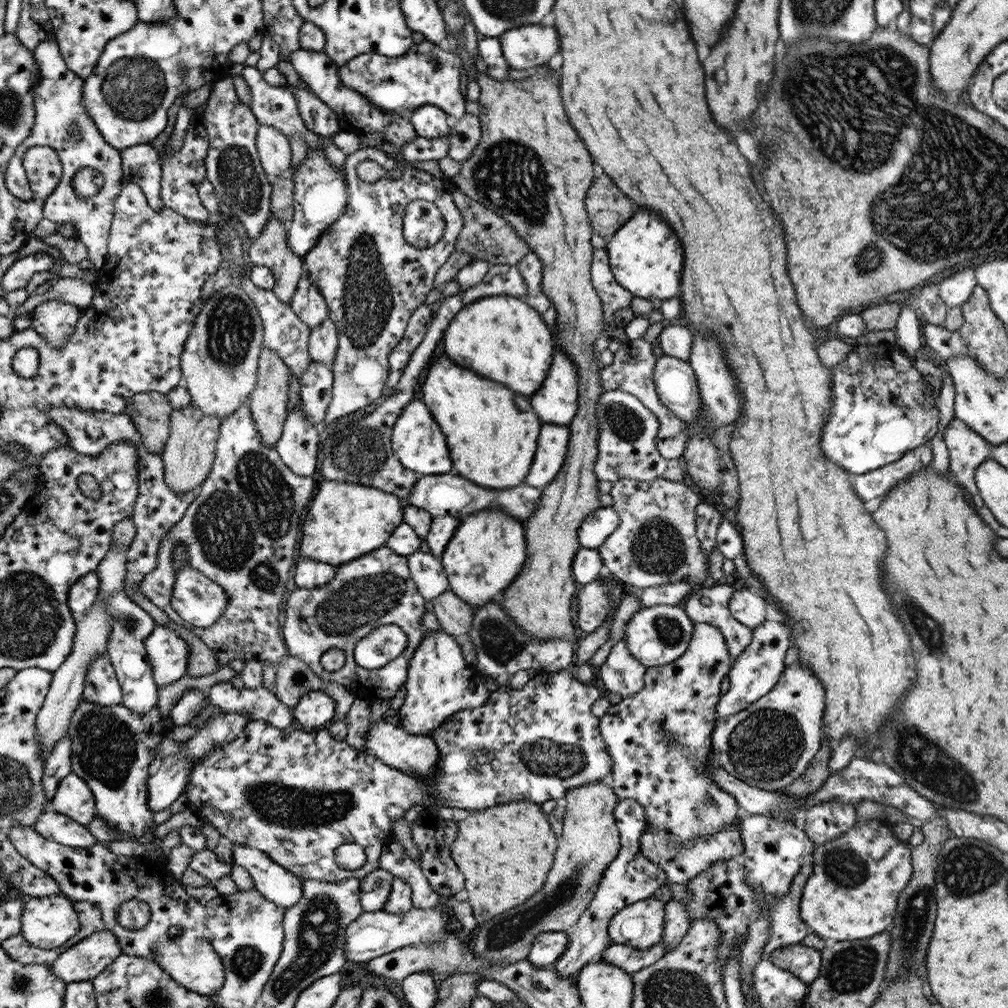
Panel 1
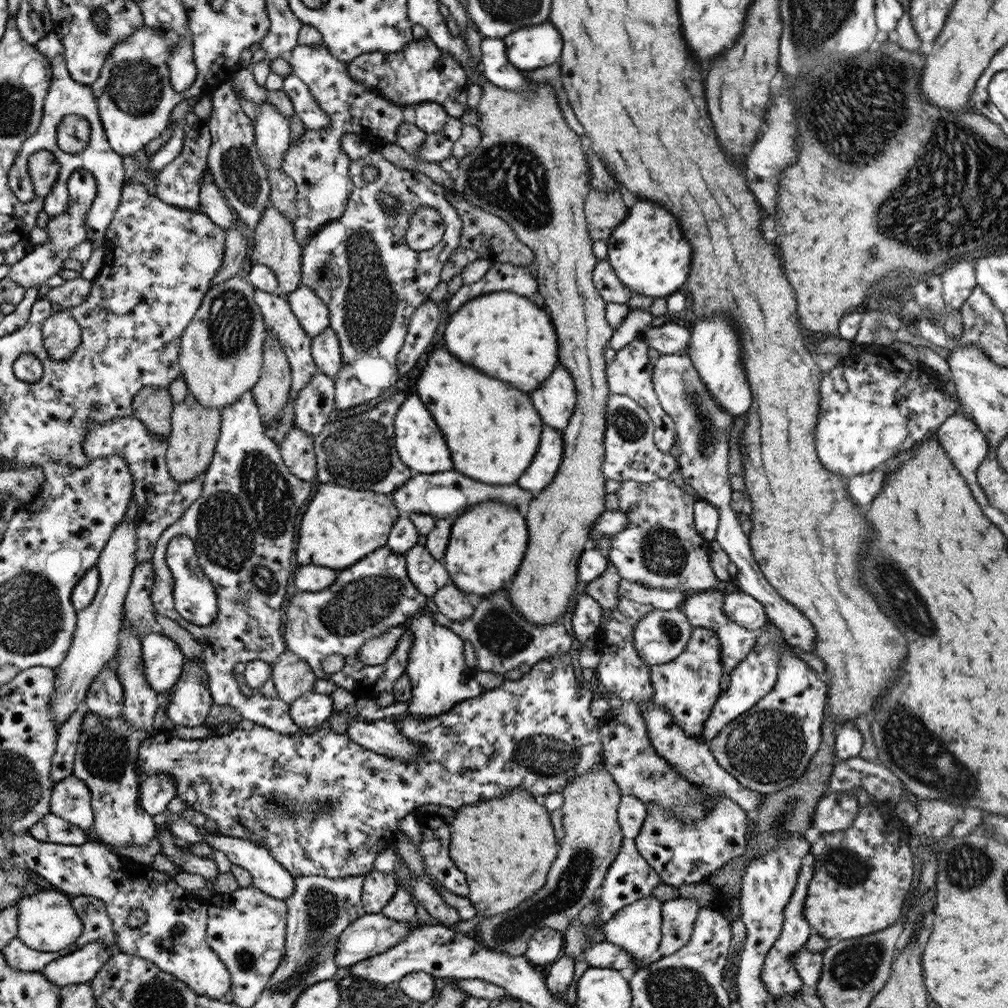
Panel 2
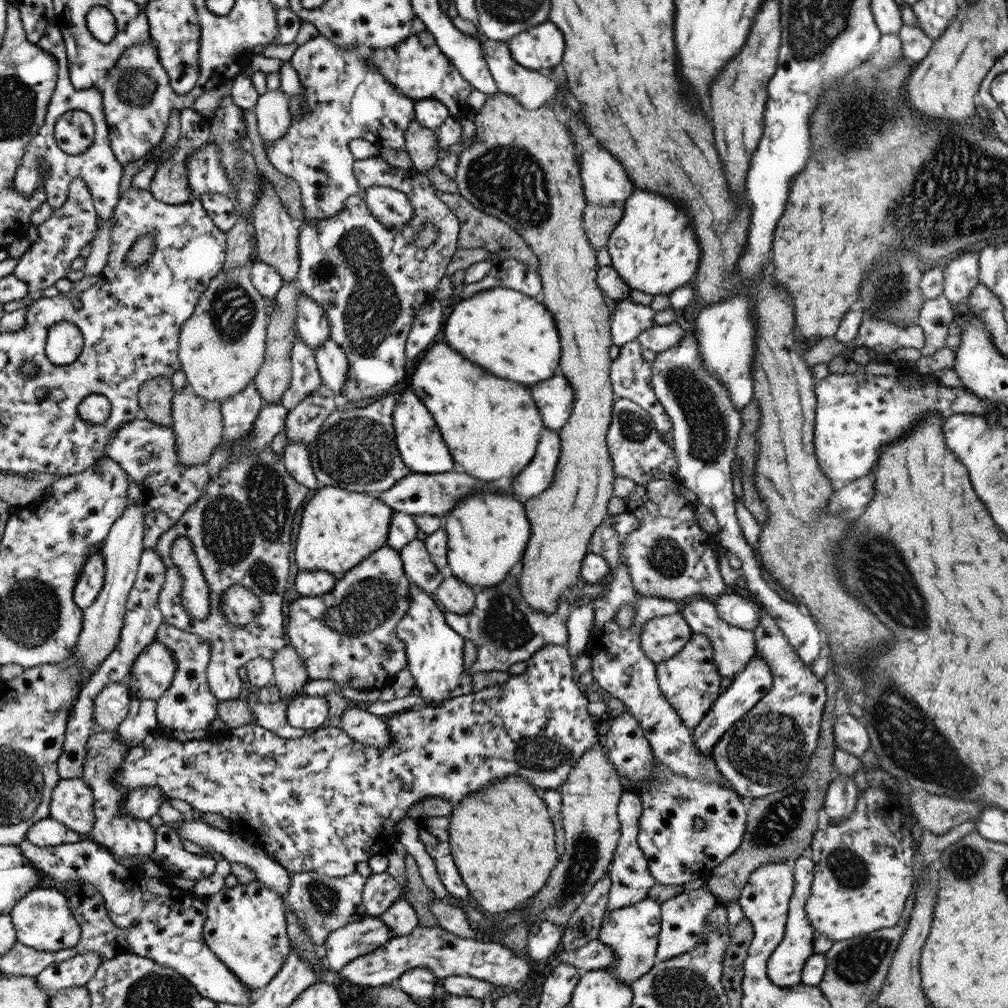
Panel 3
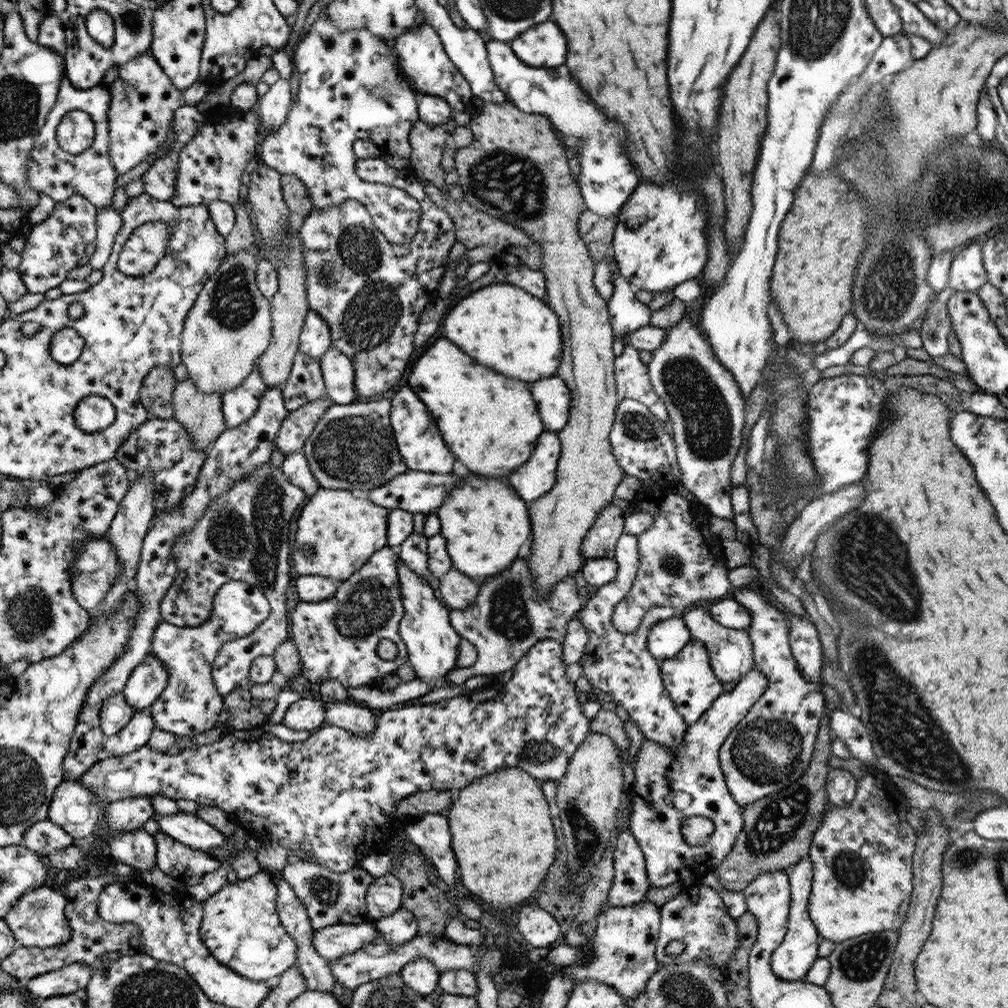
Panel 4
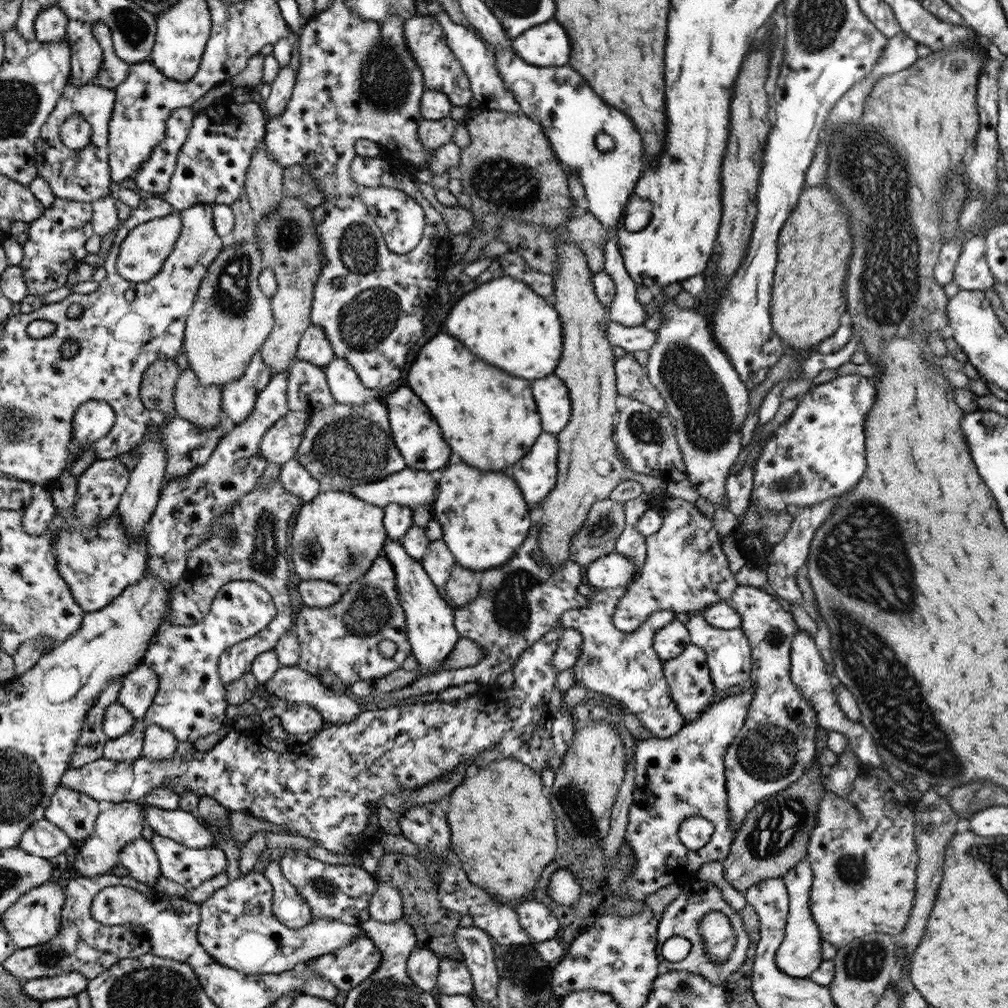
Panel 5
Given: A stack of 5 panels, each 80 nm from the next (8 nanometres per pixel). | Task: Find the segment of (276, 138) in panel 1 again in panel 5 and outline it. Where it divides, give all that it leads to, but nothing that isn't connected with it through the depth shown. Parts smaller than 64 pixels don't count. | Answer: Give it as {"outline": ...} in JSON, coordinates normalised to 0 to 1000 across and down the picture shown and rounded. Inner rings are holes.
{"outline":[[[288,64],[280,66],[273,78],[267,83],[269,90],[266,97],[257,100],[264,112],[264,116],[276,116],[283,111],[288,99],[295,74]]]}

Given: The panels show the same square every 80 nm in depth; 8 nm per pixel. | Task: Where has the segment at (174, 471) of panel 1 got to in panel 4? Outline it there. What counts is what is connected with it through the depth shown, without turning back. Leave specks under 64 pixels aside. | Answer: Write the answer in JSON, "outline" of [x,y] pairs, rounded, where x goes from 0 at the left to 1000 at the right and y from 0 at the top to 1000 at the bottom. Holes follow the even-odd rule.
{"outline":[[[188,375],[177,378],[172,388],[172,415],[179,418],[189,431],[191,445],[206,445],[217,435],[217,431],[223,428],[220,394],[217,391],[202,391]]]}

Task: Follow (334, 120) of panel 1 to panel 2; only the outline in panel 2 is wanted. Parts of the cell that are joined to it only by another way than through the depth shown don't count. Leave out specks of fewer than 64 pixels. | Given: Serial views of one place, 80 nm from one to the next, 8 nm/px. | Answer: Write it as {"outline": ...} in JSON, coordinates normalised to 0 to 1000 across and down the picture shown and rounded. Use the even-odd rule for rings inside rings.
{"outline":[[[293,72],[281,76],[281,90],[289,96],[293,111],[302,122],[304,129],[323,129],[327,117],[319,110],[318,105],[312,99],[308,88],[296,77]]]}

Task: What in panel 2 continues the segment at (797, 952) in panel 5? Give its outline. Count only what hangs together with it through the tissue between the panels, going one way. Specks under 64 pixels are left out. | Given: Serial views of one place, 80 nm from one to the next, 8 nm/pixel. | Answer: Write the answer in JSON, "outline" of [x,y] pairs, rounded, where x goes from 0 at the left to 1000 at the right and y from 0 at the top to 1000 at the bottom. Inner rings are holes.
{"outline":[[[798,852],[796,861],[791,871],[791,876],[784,890],[783,896],[778,901],[777,920],[772,933],[766,938],[762,943],[755,964],[755,971],[758,978],[762,981],[763,987],[773,991],[774,989],[789,988],[789,984],[796,980],[797,974],[793,969],[792,963],[787,955],[787,948],[799,940],[800,934],[807,927],[804,916],[800,913],[797,903],[801,890],[802,880],[806,873],[808,859],[806,852]]]}

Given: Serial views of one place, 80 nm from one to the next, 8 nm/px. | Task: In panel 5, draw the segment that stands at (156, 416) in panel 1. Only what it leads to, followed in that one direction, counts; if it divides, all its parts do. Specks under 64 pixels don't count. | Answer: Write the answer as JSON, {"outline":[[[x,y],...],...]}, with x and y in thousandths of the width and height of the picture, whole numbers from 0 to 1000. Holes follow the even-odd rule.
{"outline":[[[154,357],[142,372],[140,388],[142,402],[147,406],[173,413],[172,394],[178,370],[179,367],[175,357]]]}

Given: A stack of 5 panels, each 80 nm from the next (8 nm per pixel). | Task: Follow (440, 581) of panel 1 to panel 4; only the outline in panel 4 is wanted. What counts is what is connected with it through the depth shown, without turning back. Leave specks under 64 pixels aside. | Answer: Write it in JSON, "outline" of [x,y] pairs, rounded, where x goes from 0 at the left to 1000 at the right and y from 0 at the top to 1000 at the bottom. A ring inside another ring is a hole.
{"outline":[[[409,529],[397,542],[395,551],[415,571],[421,572],[433,585],[437,574],[428,570],[424,553],[424,533],[421,530]]]}

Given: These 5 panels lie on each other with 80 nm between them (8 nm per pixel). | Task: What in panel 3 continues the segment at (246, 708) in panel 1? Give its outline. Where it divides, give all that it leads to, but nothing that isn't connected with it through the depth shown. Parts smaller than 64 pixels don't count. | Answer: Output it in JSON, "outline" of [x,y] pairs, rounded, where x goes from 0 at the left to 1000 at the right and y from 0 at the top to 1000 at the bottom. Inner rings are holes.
{"outline":[[[250,377],[243,388],[238,389],[232,395],[220,399],[222,435],[219,436],[218,443],[227,452],[227,459],[219,466],[217,472],[208,474],[202,490],[172,520],[157,537],[158,551],[166,563],[165,578],[158,590],[158,604],[161,605],[163,616],[181,624],[182,627],[201,632],[210,639],[208,662],[204,664],[205,675],[208,677],[209,686],[218,695],[234,693],[240,685],[240,675],[236,665],[243,662],[252,654],[264,653],[272,655],[278,645],[284,641],[282,629],[282,587],[286,581],[288,571],[288,548],[290,539],[288,534],[293,534],[290,528],[292,512],[300,498],[306,494],[308,484],[300,481],[290,473],[279,455],[276,455],[269,447],[269,443],[244,445],[241,438],[245,436],[261,405],[261,394],[258,393],[253,379]],[[185,533],[190,539],[192,550],[196,555],[199,568],[206,578],[208,585],[208,607],[204,615],[194,615],[193,611],[187,610],[183,604],[179,586],[181,586],[182,575],[177,563],[172,557],[170,548],[174,536]],[[233,579],[246,583],[250,589],[254,589],[258,596],[258,608],[252,616],[246,620],[236,622],[226,616],[225,609],[220,605],[222,591]],[[280,694],[273,697],[259,697],[254,695],[249,700],[252,715],[260,722],[268,723],[274,730],[282,733],[298,733],[307,728],[305,724],[290,721],[284,712],[284,701]]]}

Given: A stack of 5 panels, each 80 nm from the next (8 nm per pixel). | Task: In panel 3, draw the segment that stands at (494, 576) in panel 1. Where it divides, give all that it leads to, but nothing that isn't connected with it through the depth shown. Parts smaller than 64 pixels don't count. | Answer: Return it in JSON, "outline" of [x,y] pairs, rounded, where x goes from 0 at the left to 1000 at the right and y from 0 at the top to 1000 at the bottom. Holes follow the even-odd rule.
{"outline":[[[472,487],[438,513],[443,530],[443,568],[472,585],[492,581],[518,556],[526,531],[520,495],[496,487]]]}

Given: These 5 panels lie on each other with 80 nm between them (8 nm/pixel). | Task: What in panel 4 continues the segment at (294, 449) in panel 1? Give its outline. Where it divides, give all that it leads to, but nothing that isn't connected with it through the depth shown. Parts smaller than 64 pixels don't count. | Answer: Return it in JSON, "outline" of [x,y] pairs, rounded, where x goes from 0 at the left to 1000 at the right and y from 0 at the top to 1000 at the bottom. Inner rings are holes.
{"outline":[[[300,445],[283,452],[283,457],[280,458],[279,464],[285,475],[296,484],[300,484],[308,493],[313,490],[313,487],[318,483],[309,467],[305,453]]]}

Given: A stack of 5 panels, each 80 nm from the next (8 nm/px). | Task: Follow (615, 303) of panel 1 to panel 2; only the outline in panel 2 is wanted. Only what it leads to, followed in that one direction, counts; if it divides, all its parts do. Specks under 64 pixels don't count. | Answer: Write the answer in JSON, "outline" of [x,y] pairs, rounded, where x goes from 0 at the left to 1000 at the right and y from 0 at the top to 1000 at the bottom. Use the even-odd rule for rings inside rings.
{"outline":[[[602,257],[592,258],[588,268],[588,279],[595,294],[601,300],[619,302],[624,299],[624,296],[629,291],[620,282],[617,282]]]}

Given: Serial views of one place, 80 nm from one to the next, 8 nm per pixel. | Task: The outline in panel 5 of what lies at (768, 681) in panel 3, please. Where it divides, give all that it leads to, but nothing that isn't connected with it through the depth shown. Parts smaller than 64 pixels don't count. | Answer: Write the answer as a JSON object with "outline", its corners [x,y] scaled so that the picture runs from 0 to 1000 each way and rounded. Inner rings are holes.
{"outline":[[[741,678],[739,680],[740,684],[736,686],[733,689],[726,689],[721,690],[716,693],[712,693],[700,704],[694,708],[694,710],[689,715],[681,716],[679,722],[671,728],[671,730],[659,734],[651,733],[646,731],[642,734],[635,734],[632,735],[632,740],[630,742],[629,747],[629,756],[630,756],[630,763],[631,763],[631,778],[632,780],[628,784],[628,793],[626,796],[626,799],[624,800],[623,805],[623,815],[621,818],[621,825],[620,825],[620,831],[618,833],[622,834],[622,837],[624,839],[628,840],[628,846],[630,849],[630,856],[628,857],[627,867],[621,871],[619,867],[617,867],[617,863],[614,860],[614,853],[613,849],[611,849],[611,852],[607,852],[604,855],[603,859],[603,880],[606,883],[608,887],[620,887],[623,892],[625,893],[633,893],[633,894],[640,894],[641,891],[643,891],[644,887],[647,887],[648,885],[651,885],[652,883],[655,883],[656,881],[659,881],[660,879],[663,879],[665,877],[669,877],[671,873],[680,865],[693,865],[694,861],[698,859],[698,857],[702,857],[701,855],[711,853],[711,854],[717,854],[722,848],[723,843],[726,837],[726,834],[729,830],[729,823],[725,823],[725,813],[723,813],[723,802],[722,802],[722,789],[720,784],[720,771],[719,771],[719,758],[718,758],[718,749],[720,748],[720,744],[722,742],[722,739],[728,734],[728,731],[732,729],[732,726],[734,726],[734,723],[736,723],[736,720],[738,720],[738,716],[740,716],[742,703],[744,700],[744,697],[746,696],[746,693],[748,692],[748,682],[747,679],[745,679],[745,682],[741,682]],[[687,810],[694,810],[696,812],[699,812],[702,813],[702,815],[705,815],[708,818],[709,824],[706,826],[706,829],[704,830],[704,833],[702,834],[702,837],[700,839],[697,839],[696,841],[693,841],[692,843],[685,843],[684,841],[681,841],[677,835],[675,835],[674,830],[674,821],[677,815],[679,815],[682,812],[685,812]]]}

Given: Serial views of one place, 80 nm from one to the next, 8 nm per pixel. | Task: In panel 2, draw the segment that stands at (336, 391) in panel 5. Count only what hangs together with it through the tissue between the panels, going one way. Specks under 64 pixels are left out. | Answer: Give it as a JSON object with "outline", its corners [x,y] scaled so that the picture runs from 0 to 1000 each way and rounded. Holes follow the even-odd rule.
{"outline":[[[328,324],[310,335],[309,352],[316,368],[331,376],[339,361],[338,343]]]}

